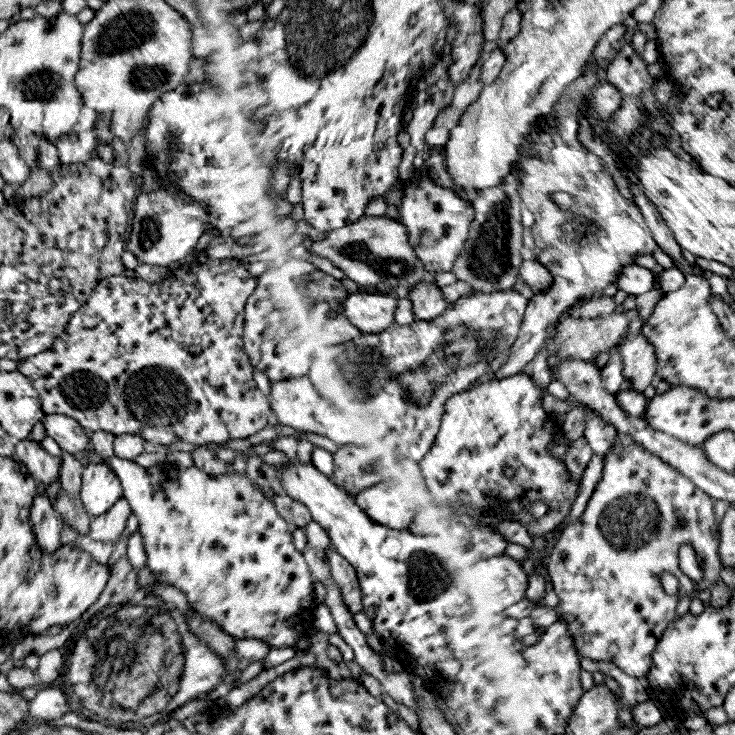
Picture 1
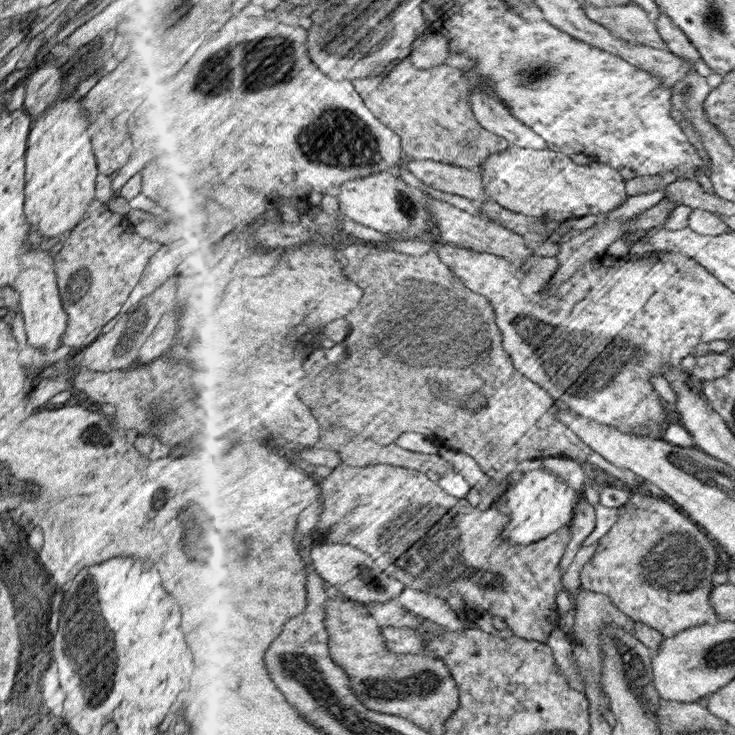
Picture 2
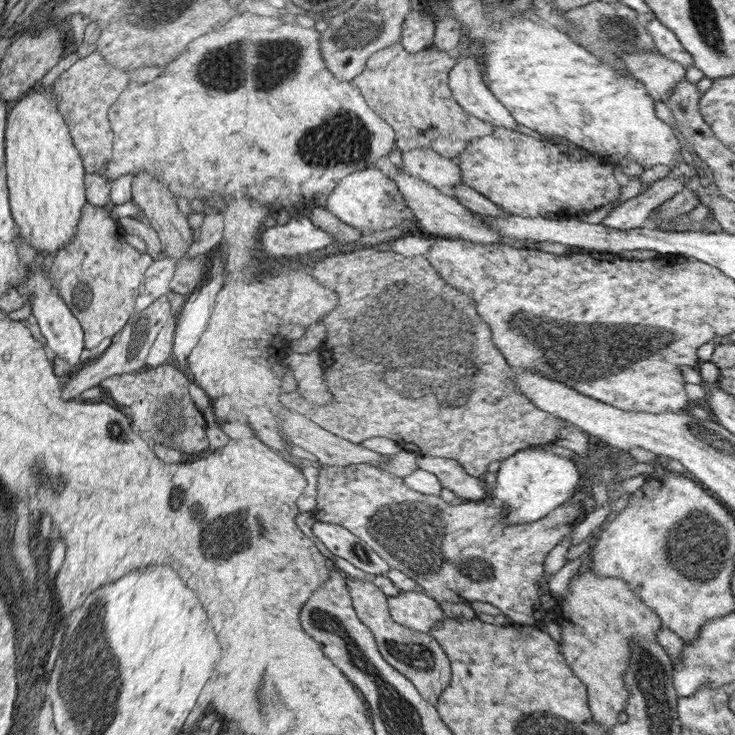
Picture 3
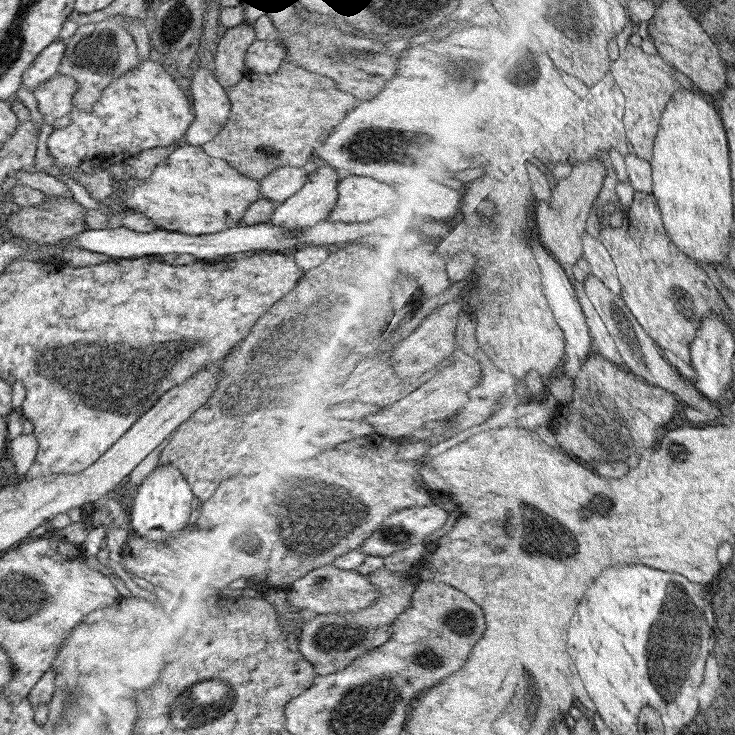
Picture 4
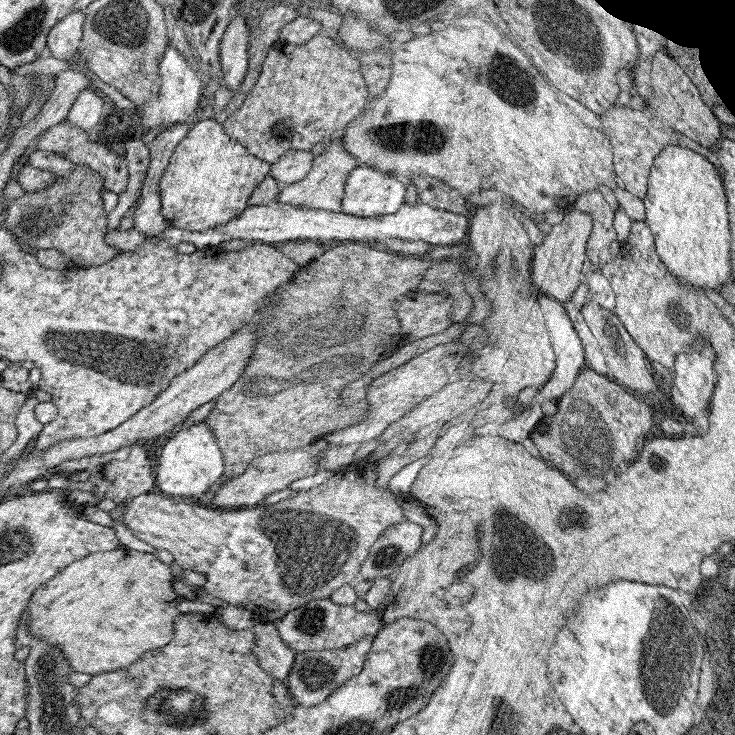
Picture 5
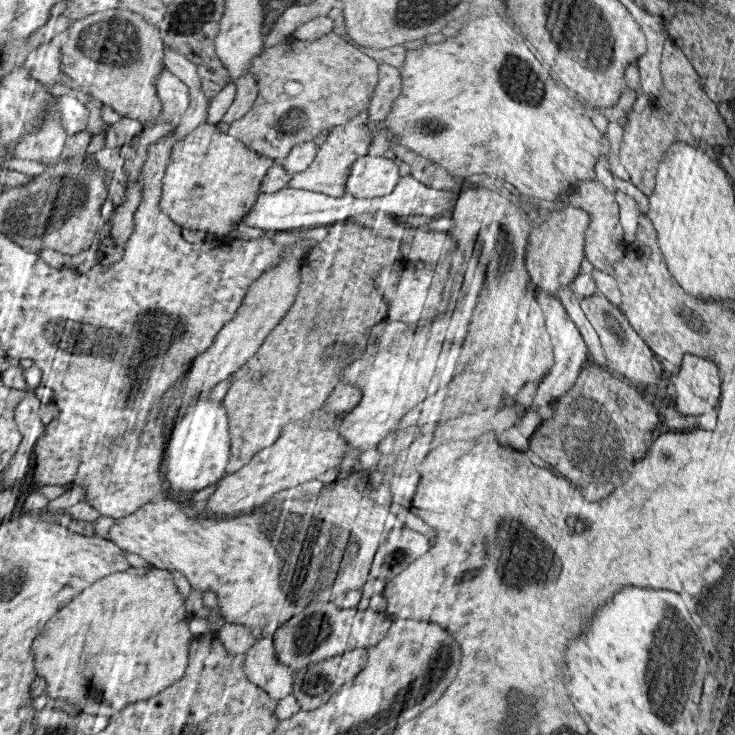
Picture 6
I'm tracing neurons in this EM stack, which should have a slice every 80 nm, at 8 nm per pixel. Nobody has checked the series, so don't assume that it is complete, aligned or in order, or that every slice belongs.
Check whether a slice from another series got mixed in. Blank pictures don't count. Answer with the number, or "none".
1

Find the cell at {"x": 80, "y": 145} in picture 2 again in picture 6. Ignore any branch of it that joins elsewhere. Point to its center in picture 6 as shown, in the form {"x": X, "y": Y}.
{"x": 695, "y": 209}

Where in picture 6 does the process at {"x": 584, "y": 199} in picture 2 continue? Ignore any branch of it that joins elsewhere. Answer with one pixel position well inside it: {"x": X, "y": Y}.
{"x": 209, "y": 185}

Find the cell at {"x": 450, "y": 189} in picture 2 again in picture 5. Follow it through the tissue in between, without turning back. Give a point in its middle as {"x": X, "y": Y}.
{"x": 292, "y": 167}

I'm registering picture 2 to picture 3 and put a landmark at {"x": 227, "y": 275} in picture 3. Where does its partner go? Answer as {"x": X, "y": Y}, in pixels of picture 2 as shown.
{"x": 233, "y": 268}

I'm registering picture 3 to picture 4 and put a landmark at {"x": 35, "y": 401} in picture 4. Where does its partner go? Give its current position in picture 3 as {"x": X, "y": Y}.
{"x": 687, "y": 360}

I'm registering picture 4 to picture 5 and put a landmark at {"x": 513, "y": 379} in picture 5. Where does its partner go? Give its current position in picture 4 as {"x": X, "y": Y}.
{"x": 522, "y": 358}

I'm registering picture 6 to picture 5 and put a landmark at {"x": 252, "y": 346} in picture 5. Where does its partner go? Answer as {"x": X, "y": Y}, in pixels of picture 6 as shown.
{"x": 257, "y": 333}

